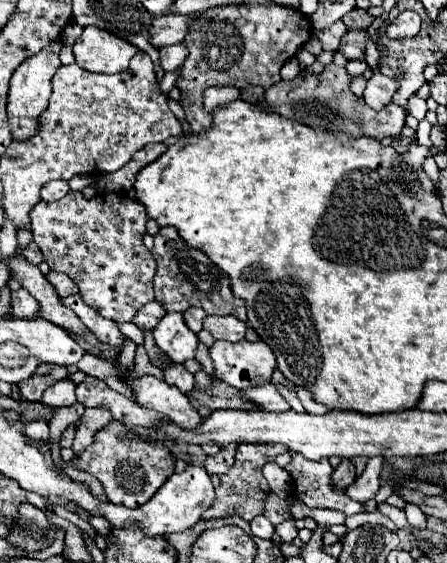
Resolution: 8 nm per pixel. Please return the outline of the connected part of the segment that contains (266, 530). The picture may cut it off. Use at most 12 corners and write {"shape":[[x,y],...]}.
{"shape":[[258,515],[250,521],[252,535],[260,539],[272,539],[274,527]]}

